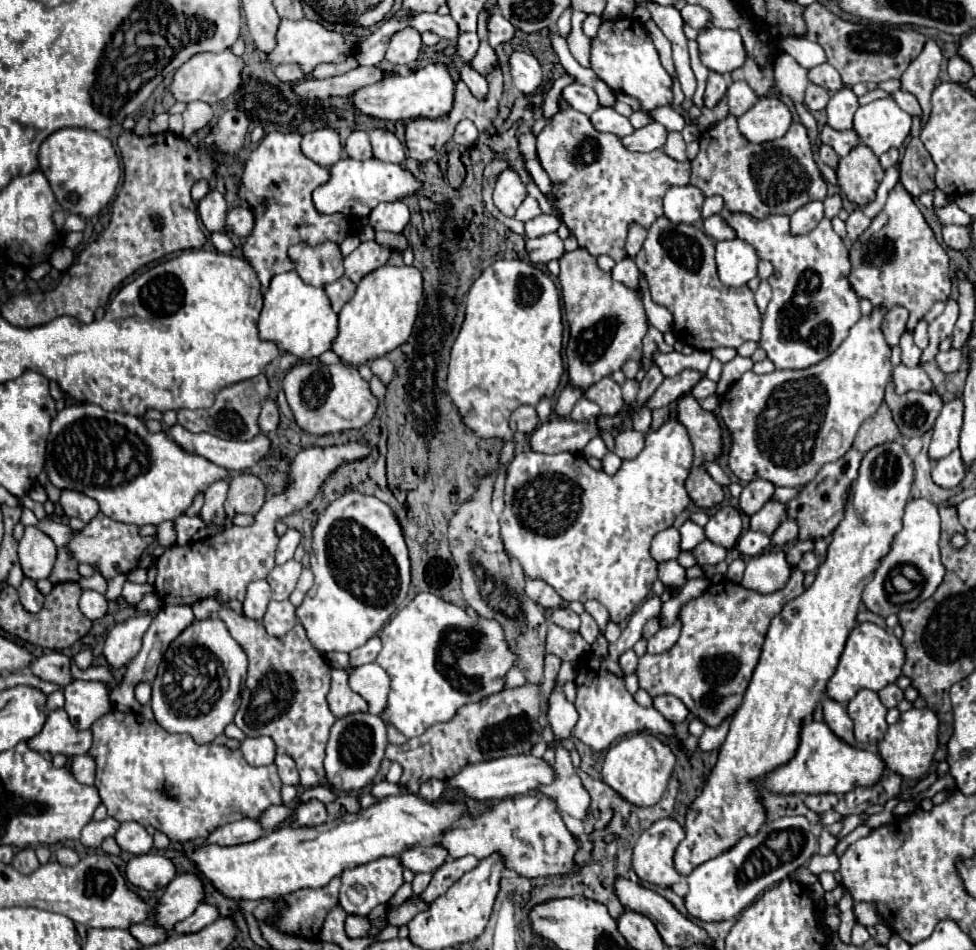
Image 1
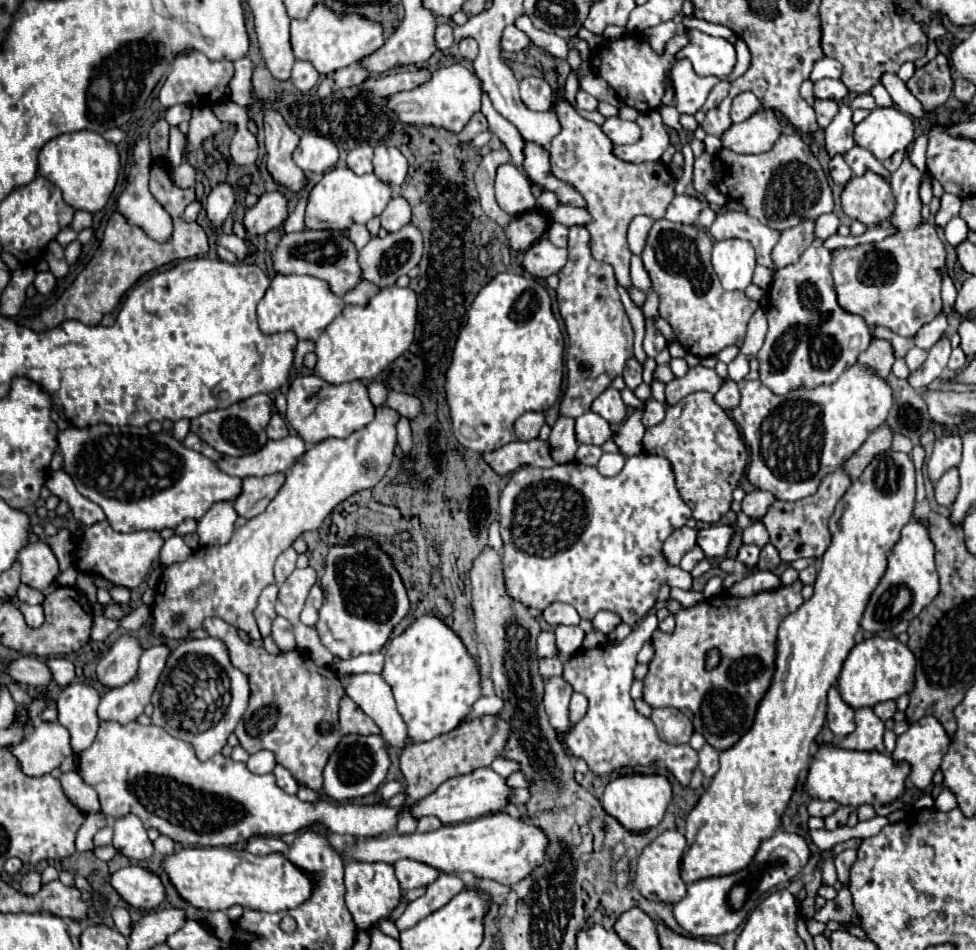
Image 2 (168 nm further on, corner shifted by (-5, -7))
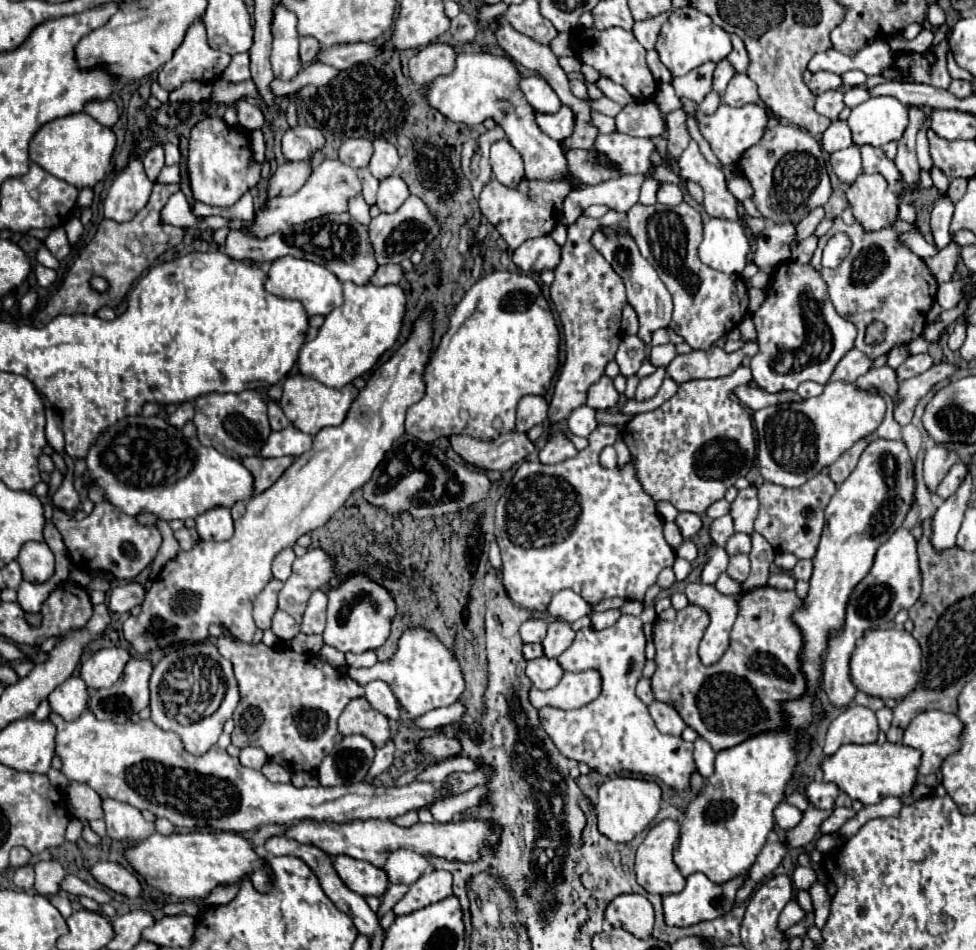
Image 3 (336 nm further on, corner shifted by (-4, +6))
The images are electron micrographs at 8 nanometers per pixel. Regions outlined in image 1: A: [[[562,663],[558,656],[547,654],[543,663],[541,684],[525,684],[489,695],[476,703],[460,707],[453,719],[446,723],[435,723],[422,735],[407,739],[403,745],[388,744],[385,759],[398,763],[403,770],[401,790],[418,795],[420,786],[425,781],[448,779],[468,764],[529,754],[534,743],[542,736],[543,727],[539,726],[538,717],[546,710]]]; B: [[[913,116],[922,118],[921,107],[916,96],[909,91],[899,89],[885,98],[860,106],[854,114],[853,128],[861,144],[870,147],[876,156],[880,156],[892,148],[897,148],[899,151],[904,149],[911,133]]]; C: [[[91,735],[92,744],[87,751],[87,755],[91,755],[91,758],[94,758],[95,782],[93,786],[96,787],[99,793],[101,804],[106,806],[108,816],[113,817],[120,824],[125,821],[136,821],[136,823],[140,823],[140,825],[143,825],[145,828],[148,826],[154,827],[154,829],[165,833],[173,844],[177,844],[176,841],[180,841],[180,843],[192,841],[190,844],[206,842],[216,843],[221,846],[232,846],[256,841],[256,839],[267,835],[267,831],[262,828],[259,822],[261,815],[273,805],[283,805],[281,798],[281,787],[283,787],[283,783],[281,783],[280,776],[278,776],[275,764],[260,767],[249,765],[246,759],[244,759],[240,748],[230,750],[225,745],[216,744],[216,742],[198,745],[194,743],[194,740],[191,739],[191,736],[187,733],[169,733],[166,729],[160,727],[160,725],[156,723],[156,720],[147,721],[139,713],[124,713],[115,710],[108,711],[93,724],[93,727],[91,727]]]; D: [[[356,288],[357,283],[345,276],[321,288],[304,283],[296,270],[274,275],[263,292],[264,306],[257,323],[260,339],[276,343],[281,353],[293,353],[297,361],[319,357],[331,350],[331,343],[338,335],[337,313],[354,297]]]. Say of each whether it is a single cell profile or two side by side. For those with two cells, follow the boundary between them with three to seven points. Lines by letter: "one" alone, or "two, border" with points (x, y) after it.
A: one
B: two, border (888, 96), (900, 107), (912, 116)
C: two, border (258, 820), (244, 817), (228, 822), (218, 826), (205, 841)
D: two, border (323, 287), (331, 308), (336, 314)

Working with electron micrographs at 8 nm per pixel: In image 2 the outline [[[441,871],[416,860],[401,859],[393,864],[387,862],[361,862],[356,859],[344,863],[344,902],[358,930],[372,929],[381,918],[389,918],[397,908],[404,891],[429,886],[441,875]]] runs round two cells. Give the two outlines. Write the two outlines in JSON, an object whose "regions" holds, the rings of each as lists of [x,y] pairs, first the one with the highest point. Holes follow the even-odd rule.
{"regions":[[[[401,859],[395,862],[395,874],[404,891],[429,886],[441,875],[441,871],[416,860]]],[[[345,860],[344,887],[344,902],[358,930],[372,929],[381,918],[389,918],[401,899],[404,899],[404,890],[399,885],[394,865],[387,862]]]]}

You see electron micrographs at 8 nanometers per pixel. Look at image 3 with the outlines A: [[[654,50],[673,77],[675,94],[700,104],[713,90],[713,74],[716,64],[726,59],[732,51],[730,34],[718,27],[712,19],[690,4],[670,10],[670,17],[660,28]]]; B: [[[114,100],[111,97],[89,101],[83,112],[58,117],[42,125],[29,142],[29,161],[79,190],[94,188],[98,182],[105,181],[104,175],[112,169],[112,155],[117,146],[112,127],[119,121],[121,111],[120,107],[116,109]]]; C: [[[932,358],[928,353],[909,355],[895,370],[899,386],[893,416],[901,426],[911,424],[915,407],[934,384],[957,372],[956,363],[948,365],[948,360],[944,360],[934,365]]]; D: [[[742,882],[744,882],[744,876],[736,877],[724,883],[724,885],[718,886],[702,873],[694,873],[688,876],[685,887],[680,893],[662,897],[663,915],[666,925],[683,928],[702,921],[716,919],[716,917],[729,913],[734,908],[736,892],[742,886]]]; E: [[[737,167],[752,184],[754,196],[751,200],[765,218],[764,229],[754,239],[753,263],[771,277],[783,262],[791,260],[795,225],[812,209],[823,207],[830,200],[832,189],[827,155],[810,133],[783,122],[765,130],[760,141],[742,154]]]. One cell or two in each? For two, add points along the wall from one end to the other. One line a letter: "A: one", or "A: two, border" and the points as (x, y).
A: two, border (715, 64), (712, 61), (703, 62), (685, 74), (673, 78)
B: two, border (83, 112), (87, 112), (96, 120), (111, 128)
C: two, border (933, 365), (924, 372), (899, 382)
D: one
E: two, border (765, 220), (770, 219), (777, 223), (791, 222), (794, 225)

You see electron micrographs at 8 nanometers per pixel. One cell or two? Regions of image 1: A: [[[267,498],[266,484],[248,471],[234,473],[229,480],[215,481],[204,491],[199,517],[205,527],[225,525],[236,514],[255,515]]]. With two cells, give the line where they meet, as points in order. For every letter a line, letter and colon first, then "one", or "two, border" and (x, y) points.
A: two, border (228, 481), (223, 509), (229, 520)

